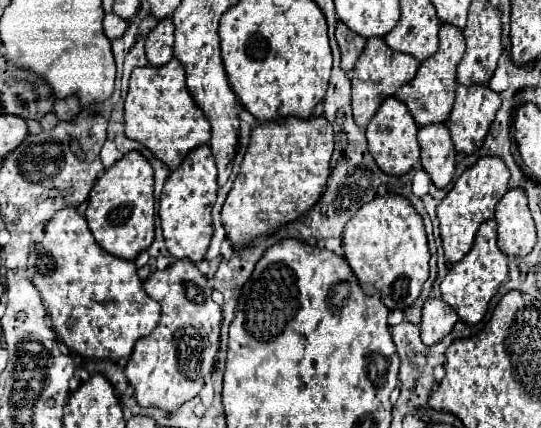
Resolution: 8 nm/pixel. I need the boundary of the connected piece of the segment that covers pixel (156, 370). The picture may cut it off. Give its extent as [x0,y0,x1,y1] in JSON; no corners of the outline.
[125,259,221,411]

